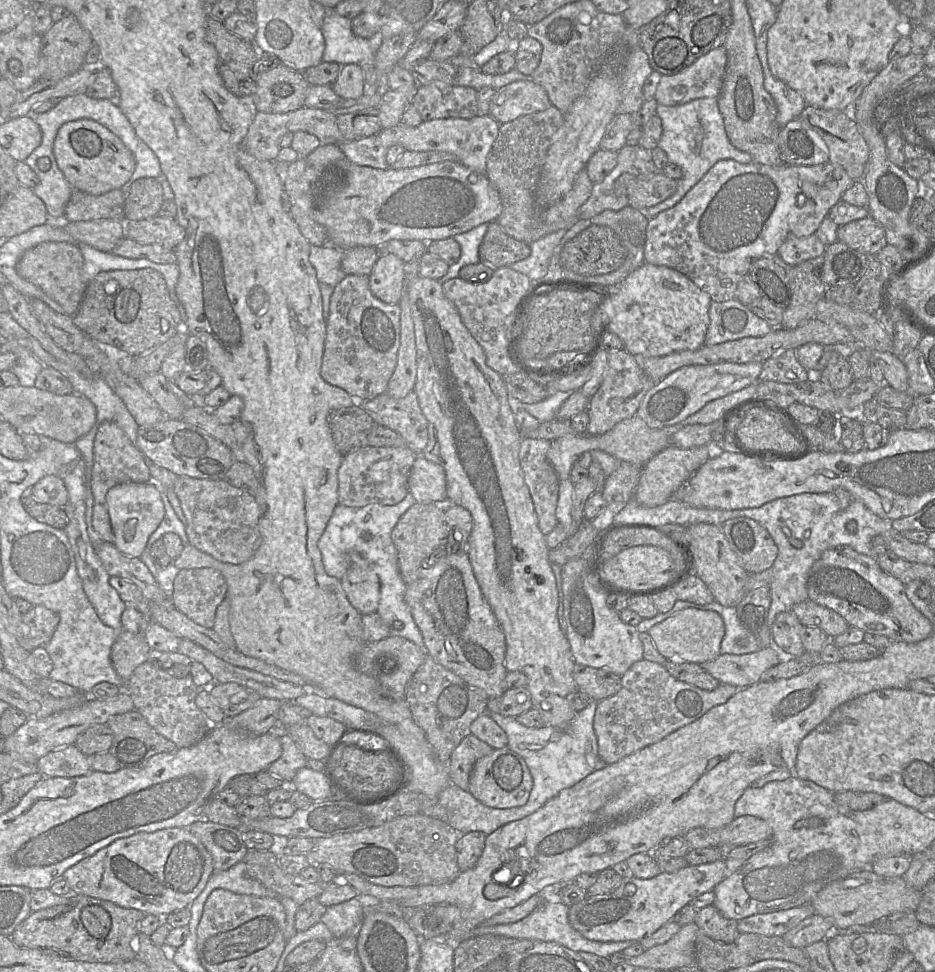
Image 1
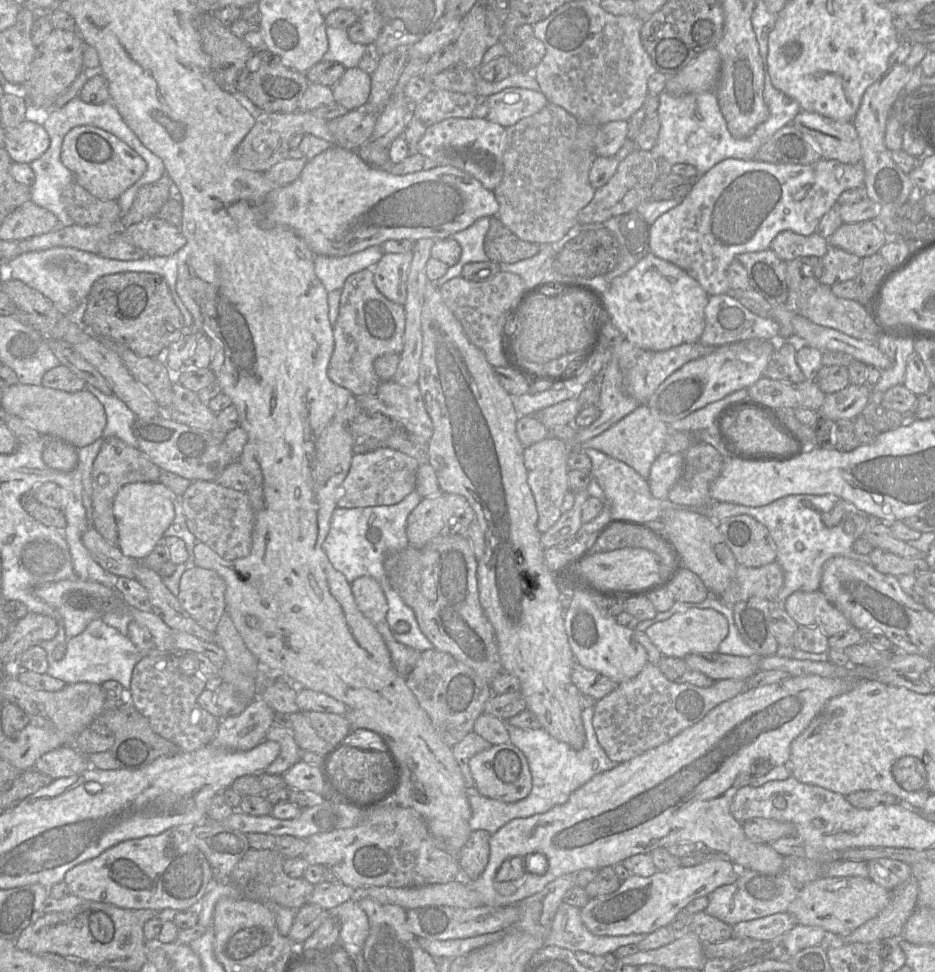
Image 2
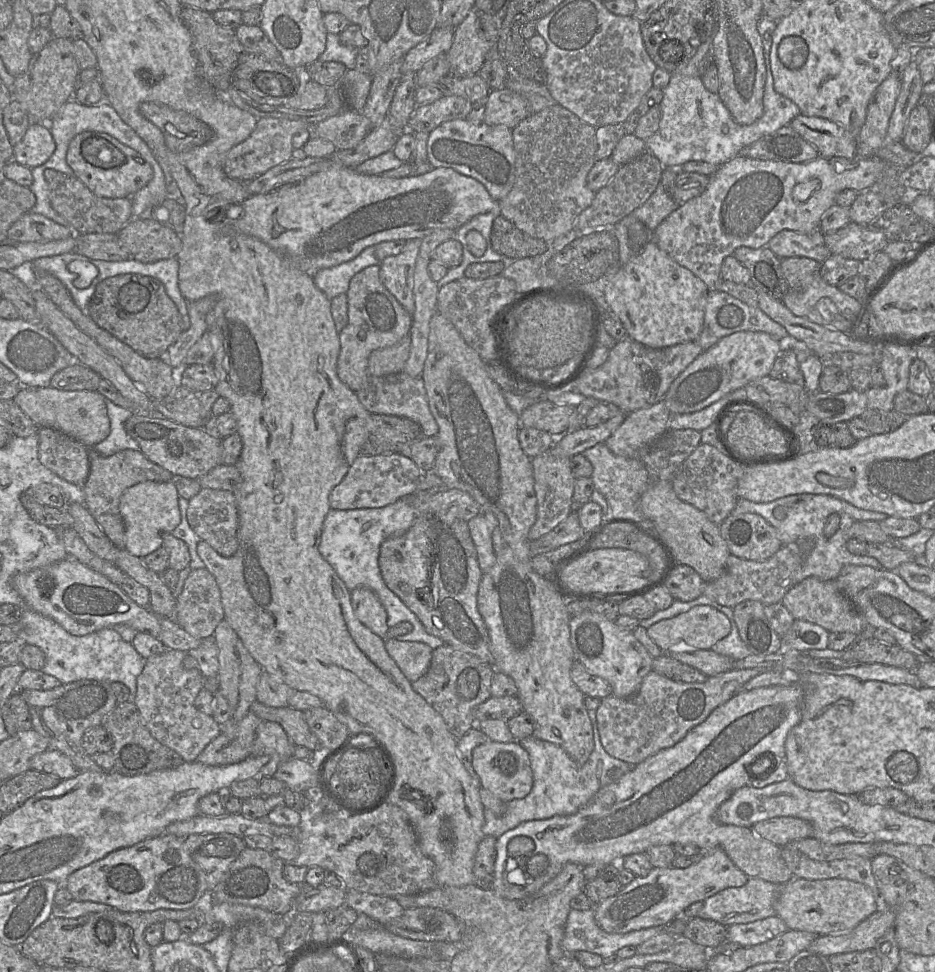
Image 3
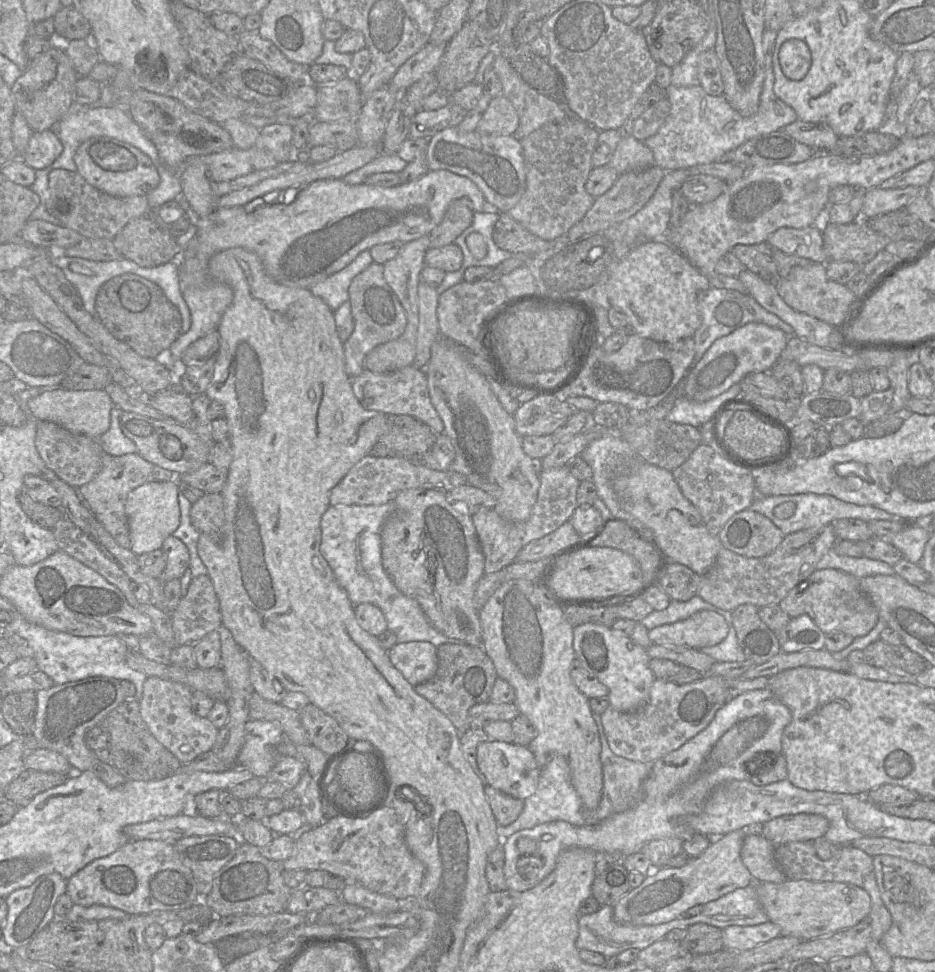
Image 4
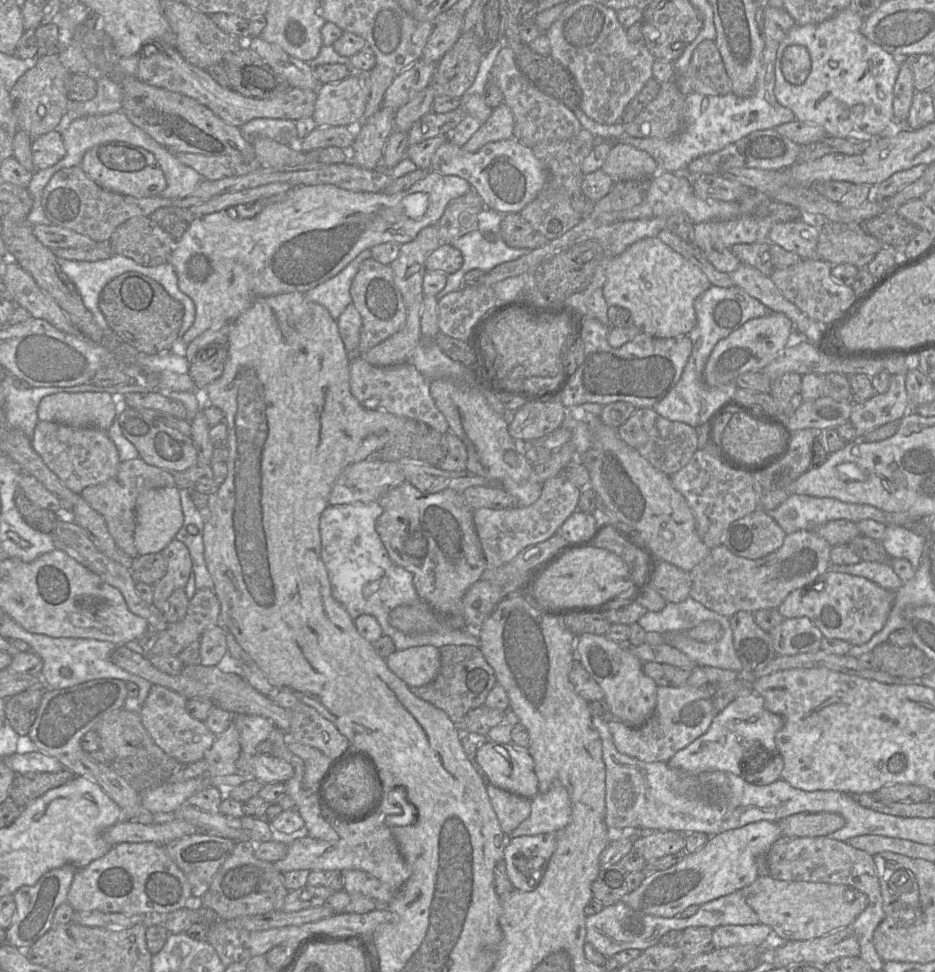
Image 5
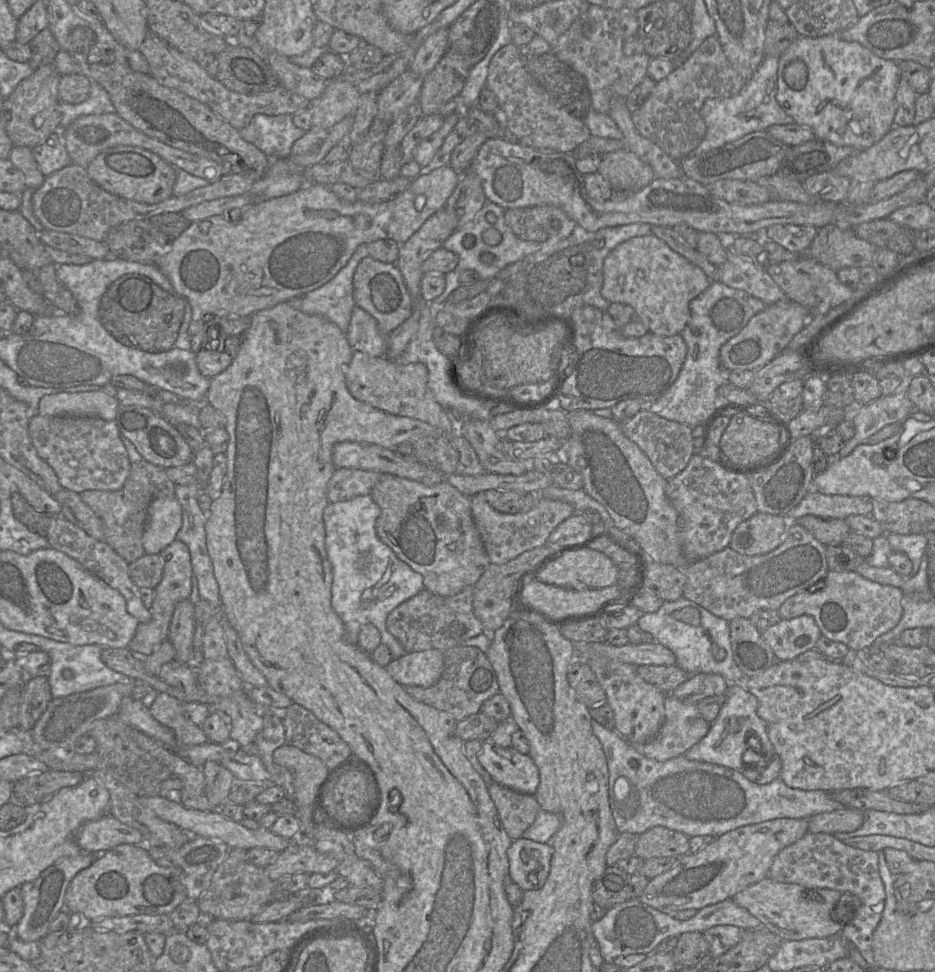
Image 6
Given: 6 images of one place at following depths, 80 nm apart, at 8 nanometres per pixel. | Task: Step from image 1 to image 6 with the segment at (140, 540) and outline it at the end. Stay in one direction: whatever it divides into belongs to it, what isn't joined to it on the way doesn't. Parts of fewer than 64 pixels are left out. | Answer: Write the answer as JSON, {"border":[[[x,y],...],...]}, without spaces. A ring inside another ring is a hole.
{"border":[[[175,495],[153,500],[142,537],[145,553],[159,554],[176,539],[181,526],[182,509]]]}

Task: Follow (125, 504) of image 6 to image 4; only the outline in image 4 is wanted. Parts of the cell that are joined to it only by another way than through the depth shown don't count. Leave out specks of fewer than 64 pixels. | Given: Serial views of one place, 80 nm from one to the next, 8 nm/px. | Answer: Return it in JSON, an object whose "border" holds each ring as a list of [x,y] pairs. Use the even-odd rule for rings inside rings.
{"border":[[[102,452],[101,467],[98,473],[89,483],[78,488],[78,493],[116,543],[123,548],[130,549],[129,524],[125,514],[125,502],[128,494],[143,484],[172,481],[176,478],[177,476],[172,471],[145,460],[139,453],[111,456]]]}

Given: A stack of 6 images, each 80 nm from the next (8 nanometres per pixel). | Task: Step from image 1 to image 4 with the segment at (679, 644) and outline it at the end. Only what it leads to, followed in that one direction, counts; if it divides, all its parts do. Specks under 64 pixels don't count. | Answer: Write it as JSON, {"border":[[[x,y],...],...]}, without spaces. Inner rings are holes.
{"border":[[[701,610],[687,619],[648,630],[649,639],[657,645],[678,645],[693,649],[715,646],[728,635],[723,616]]]}

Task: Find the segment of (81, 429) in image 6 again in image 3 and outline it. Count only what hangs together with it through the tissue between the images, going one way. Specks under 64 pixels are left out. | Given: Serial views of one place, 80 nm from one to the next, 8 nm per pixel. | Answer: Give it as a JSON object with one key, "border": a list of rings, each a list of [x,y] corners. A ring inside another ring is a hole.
{"border":[[[39,427],[40,462],[62,479],[84,485],[90,472],[90,449],[50,427]]]}

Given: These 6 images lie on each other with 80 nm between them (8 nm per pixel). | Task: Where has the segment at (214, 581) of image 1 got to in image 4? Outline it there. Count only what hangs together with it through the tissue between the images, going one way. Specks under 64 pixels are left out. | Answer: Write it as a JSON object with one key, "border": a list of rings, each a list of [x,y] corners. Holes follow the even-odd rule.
{"border":[[[209,575],[192,578],[187,594],[171,613],[172,649],[182,645],[194,645],[222,625],[220,601]]]}

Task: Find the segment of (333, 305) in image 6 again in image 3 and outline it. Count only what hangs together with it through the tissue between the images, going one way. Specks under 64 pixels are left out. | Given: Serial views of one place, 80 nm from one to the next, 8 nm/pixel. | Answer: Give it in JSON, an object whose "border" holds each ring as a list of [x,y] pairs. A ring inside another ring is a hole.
{"border":[[[374,246],[363,250],[354,259],[331,268],[318,271],[313,280],[319,290],[332,300],[340,294],[346,294],[352,277],[363,269],[379,264]]]}

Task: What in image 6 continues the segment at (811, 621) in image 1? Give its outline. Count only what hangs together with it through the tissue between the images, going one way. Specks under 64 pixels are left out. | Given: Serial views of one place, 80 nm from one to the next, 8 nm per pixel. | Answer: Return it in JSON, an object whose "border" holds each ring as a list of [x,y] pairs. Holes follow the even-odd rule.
{"border":[[[828,571],[822,581],[786,599],[778,609],[782,619],[801,615],[812,616],[822,635],[842,642],[852,652],[870,647],[882,634],[893,629],[903,614],[902,588],[883,585],[869,580],[855,571]]]}

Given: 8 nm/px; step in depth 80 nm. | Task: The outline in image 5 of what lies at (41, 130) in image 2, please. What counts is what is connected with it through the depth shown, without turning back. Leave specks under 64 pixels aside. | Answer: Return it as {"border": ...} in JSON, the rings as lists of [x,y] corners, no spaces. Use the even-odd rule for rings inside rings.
{"border":[[[54,130],[32,140],[32,158],[36,170],[57,164],[66,154],[60,130]]]}

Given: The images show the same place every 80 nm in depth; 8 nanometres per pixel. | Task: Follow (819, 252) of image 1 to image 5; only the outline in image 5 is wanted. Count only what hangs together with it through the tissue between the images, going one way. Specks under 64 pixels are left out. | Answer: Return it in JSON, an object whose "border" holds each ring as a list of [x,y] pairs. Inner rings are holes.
{"border":[[[802,219],[776,223],[769,232],[768,242],[798,254],[803,259],[818,259],[818,227]]]}

